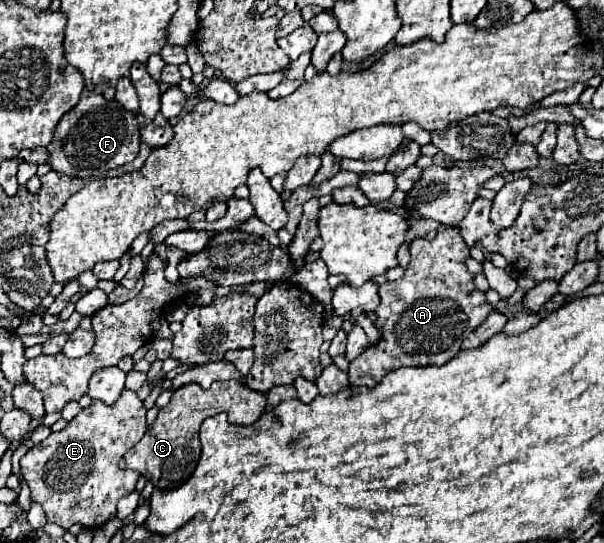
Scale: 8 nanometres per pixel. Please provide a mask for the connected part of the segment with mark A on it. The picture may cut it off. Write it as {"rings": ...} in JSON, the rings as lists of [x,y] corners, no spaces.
{"rings":[[[441,226],[435,240],[415,240],[409,244],[411,262],[403,278],[379,286],[381,304],[375,312],[383,330],[373,348],[365,350],[349,364],[353,386],[375,388],[381,378],[401,366],[443,366],[461,350],[461,340],[469,336],[491,312],[485,294],[473,286],[473,274],[465,268],[469,248],[455,226]]]}

